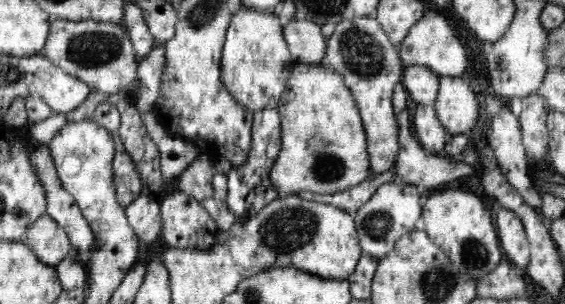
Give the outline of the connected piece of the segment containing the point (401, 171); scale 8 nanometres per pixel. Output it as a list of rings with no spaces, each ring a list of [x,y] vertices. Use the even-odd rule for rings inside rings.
[[[400,82],[394,87],[392,93],[393,112],[397,117],[397,126],[399,126],[399,155],[395,163],[392,163],[391,171],[396,174],[399,182],[405,185],[423,185],[428,189],[435,185],[443,185],[443,183],[455,183],[455,179],[459,177],[467,177],[467,181],[471,181],[474,177],[474,168],[465,162],[457,162],[448,159],[444,155],[432,154],[431,151],[426,151],[419,144],[419,140],[415,137],[415,133],[411,133],[411,117],[407,110],[407,93],[404,85]]]

